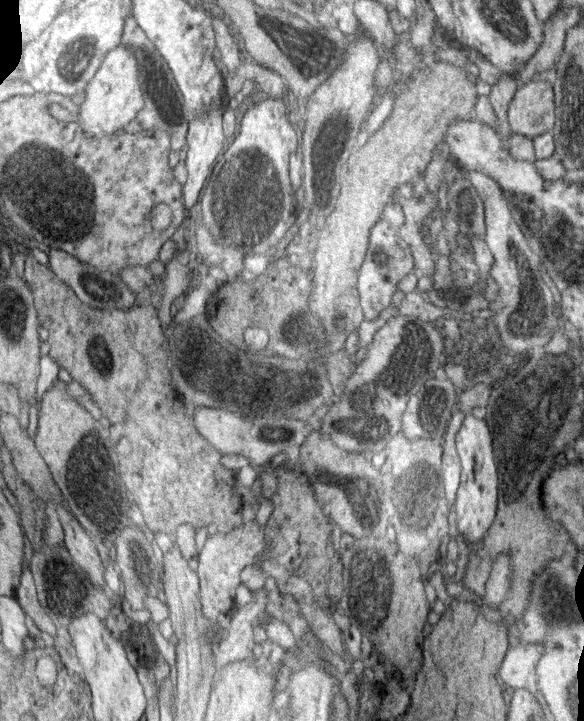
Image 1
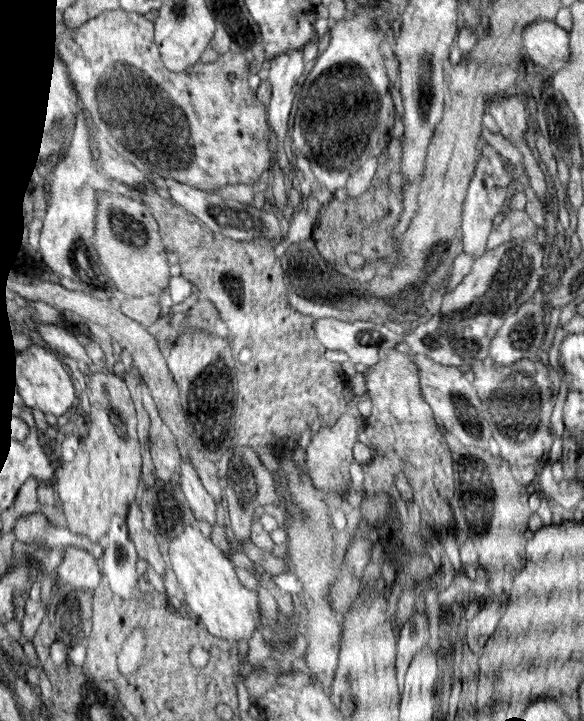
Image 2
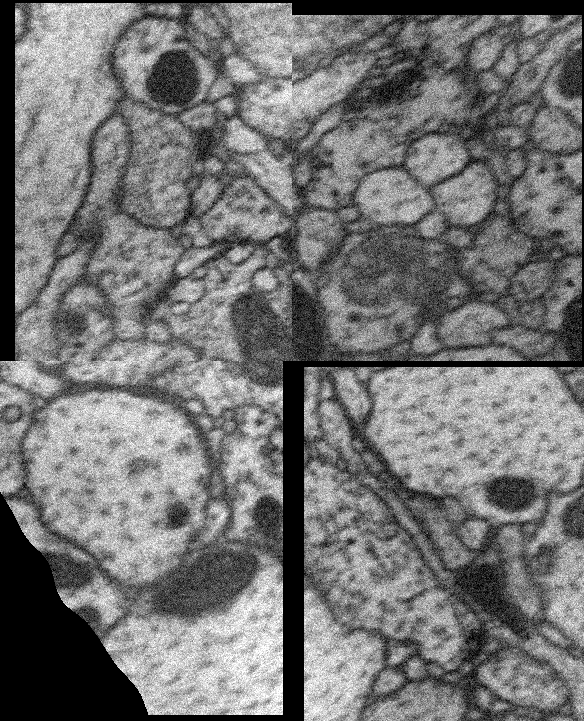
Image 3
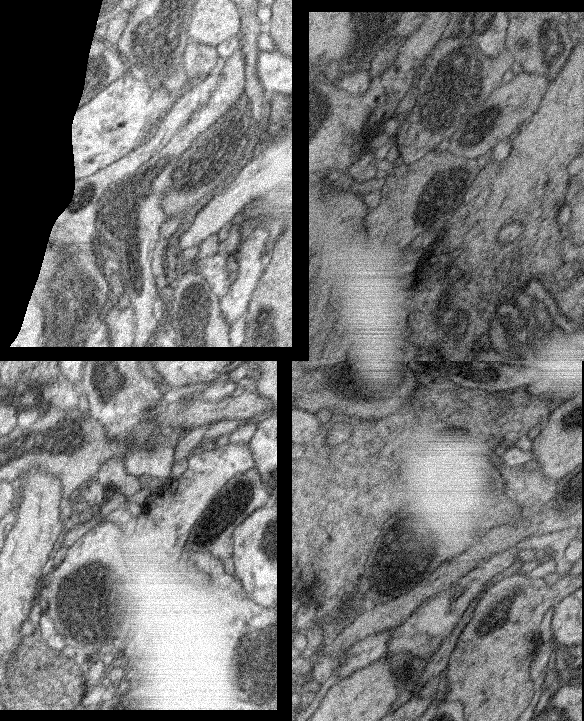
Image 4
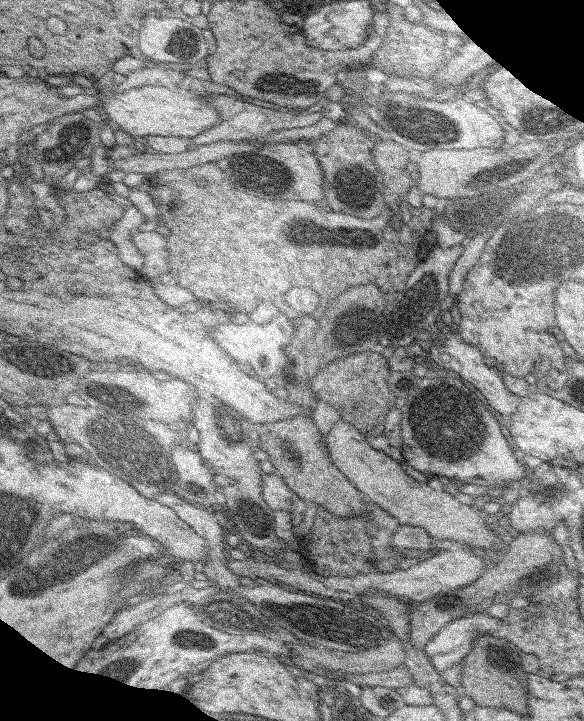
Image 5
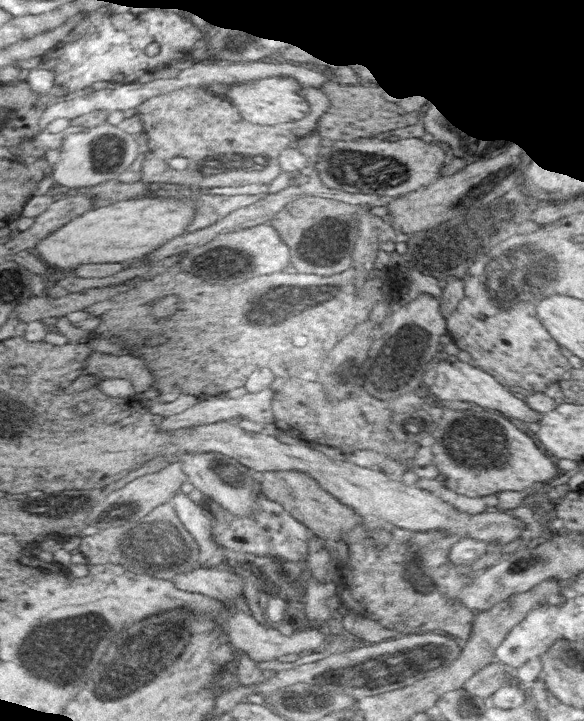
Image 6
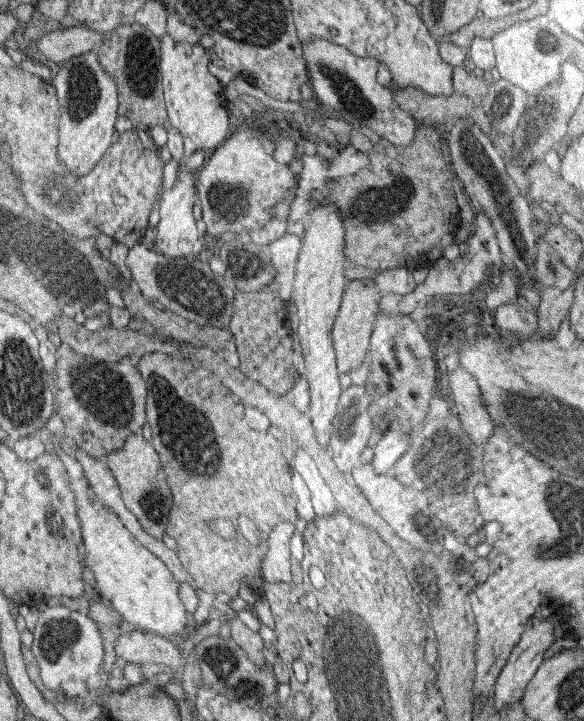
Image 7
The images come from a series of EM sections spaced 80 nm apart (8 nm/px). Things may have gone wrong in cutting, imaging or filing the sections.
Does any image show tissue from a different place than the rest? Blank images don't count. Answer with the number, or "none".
3

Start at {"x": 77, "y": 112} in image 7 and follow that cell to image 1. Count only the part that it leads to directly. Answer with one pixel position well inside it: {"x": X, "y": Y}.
{"x": 112, "y": 103}

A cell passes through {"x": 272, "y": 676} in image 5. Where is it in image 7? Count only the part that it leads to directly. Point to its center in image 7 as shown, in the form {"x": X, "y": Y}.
{"x": 582, "y": 165}

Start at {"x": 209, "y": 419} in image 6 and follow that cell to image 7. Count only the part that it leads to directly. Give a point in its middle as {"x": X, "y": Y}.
{"x": 324, "y": 502}

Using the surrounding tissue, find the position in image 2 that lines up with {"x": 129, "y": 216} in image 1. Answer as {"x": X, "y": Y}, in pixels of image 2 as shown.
{"x": 230, "y": 145}

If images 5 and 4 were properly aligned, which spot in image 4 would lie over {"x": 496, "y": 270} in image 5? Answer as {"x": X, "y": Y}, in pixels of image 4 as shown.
{"x": 237, "y": 670}

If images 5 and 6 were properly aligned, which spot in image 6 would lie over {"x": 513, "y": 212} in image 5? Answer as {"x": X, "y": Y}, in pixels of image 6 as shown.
{"x": 481, "y": 245}

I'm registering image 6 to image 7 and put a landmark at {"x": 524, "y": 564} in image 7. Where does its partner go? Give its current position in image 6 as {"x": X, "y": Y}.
{"x": 32, "y": 580}

